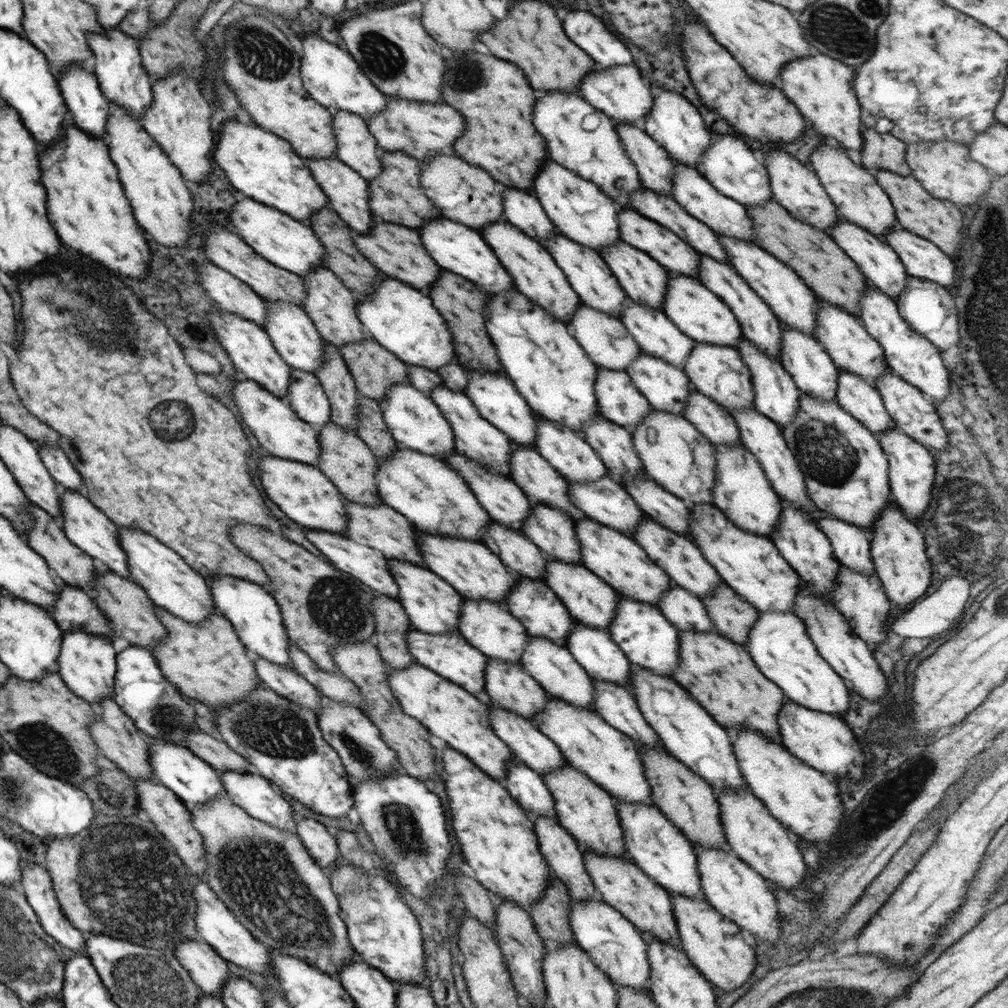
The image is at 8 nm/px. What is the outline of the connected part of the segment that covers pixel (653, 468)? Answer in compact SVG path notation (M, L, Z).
M652 409L648 418L630 430L633 447L642 461L646 474L676 498L689 506L712 504L712 488L715 479L715 448L702 433L676 414L666 414Z

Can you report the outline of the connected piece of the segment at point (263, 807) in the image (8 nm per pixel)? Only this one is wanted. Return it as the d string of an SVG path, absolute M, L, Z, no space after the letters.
M256 770L250 772L226 771L222 774L223 790L248 814L270 826L297 834L297 823L290 804L274 792L271 782Z

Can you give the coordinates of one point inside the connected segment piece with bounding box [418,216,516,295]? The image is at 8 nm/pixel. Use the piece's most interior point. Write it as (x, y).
(460, 249)

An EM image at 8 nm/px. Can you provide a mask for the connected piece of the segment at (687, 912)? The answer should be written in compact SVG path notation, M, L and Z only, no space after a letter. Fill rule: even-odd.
M680 894L670 895L672 911L677 924L677 931L682 941L683 950L698 972L711 982L717 992L720 990L735 991L748 978L754 978L758 962L755 955L755 946L744 934L743 930L732 920L728 920L704 900L684 898Z

